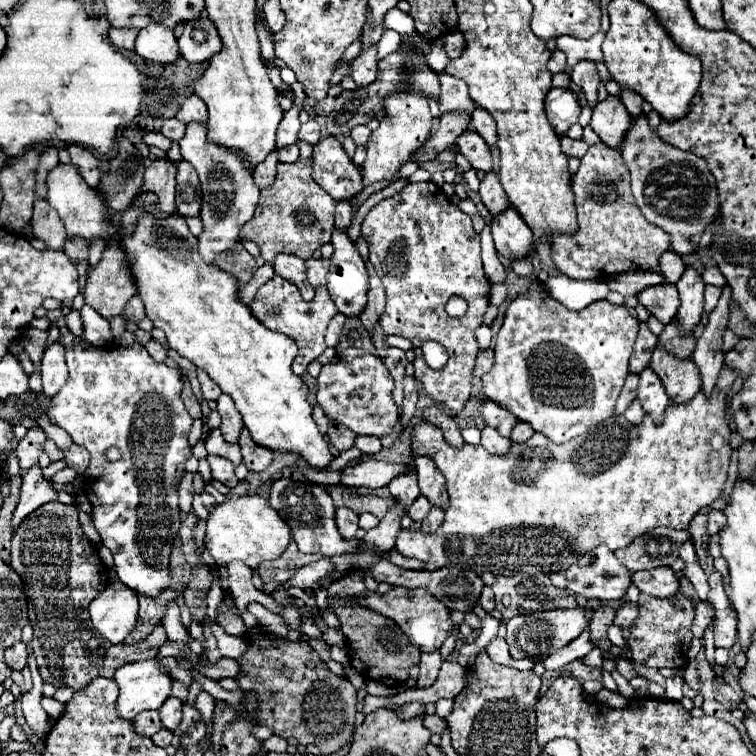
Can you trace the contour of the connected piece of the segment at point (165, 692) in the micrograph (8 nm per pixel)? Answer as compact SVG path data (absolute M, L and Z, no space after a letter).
M156 660L124 664L114 672L112 680L120 690L116 712L126 720L134 720L146 710L158 710L170 696L172 688L172 680Z

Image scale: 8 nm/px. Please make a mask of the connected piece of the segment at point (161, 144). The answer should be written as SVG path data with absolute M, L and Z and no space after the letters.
M146 132L142 140L144 140L144 144L148 144L148 146L158 146L158 148L162 148L162 150L168 150L170 144L172 144L172 140L168 140L162 132Z

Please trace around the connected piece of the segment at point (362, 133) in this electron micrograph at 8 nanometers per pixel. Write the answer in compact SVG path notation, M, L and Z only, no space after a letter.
M360 124L360 126L356 126L356 128L350 132L350 136L352 136L352 140L356 142L356 146L362 146L362 144L366 144L366 142L368 142L370 128L368 128L368 126L364 126L364 124Z

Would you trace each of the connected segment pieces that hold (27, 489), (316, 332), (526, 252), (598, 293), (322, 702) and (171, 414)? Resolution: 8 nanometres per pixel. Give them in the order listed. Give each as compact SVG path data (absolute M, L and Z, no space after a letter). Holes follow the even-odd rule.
M32 466L24 480L22 480L22 490L20 490L20 502L16 506L12 526L18 528L18 524L36 508L40 508L46 502L52 502L58 498L58 492L54 490L54 482L50 478L42 476L40 466Z
M310 258L306 262L308 266L308 278L310 278L310 284L314 286L316 290L316 296L310 300L310 302L304 302L298 294L298 288L280 278L280 276L274 276L272 280L268 280L258 292L256 292L256 298L254 302L250 304L250 310L252 314L262 320L270 330L276 330L276 332L284 332L286 336L290 336L296 344L298 344L298 356L292 364L292 370L294 374L302 376L306 372L306 366L316 360L324 350L326 350L326 344L324 344L324 334L326 334L326 326L328 322L332 320L332 316L338 312L336 304L332 302L328 290L326 290L326 272L328 272L328 266L330 266L330 260L326 258Z
M506 208L500 216L492 220L492 236L496 250L506 258L522 258L530 256L532 248L532 230L524 224L522 216L514 208Z
M554 276L544 282L546 290L568 310L582 310L596 300L604 300L608 284L604 280L568 280L568 276Z
M254 626L248 632L248 652L238 658L238 686L242 690L252 690L258 694L258 724L266 724L274 730L276 736L286 740L294 738L298 744L308 746L316 744L322 754L334 754L352 740L354 734L354 716L356 716L356 688L344 676L336 676L328 670L328 666L316 658L316 666L312 666L312 648L304 642L284 642L278 636L264 632L260 626Z
M138 342L128 348L72 346L66 348L66 364L70 376L52 398L48 418L90 452L84 490L92 502L94 528L114 556L120 582L156 596L170 586L168 560L180 528L176 486L186 470L184 460L192 454L186 442L192 416L180 400L182 374L154 362ZM108 448L118 448L122 458L108 462Z

